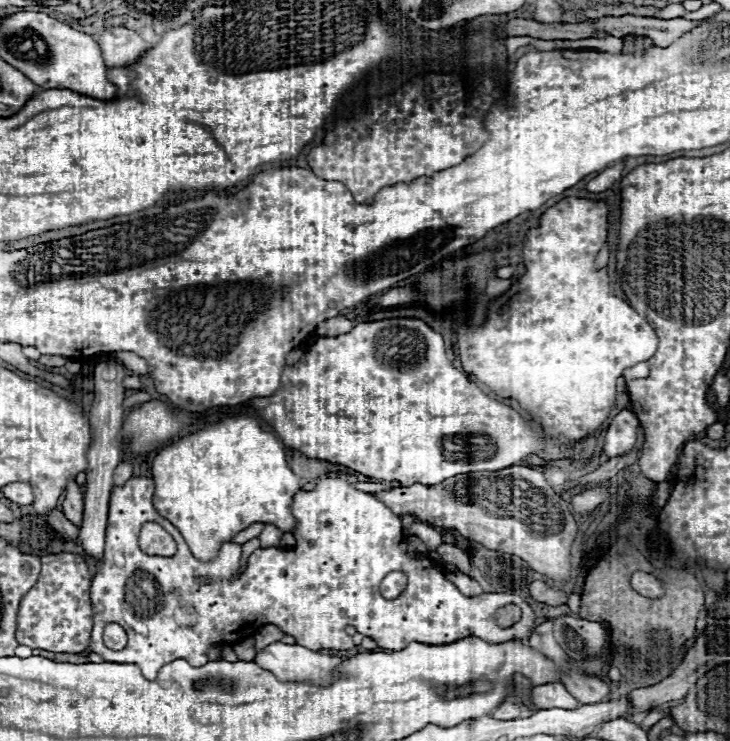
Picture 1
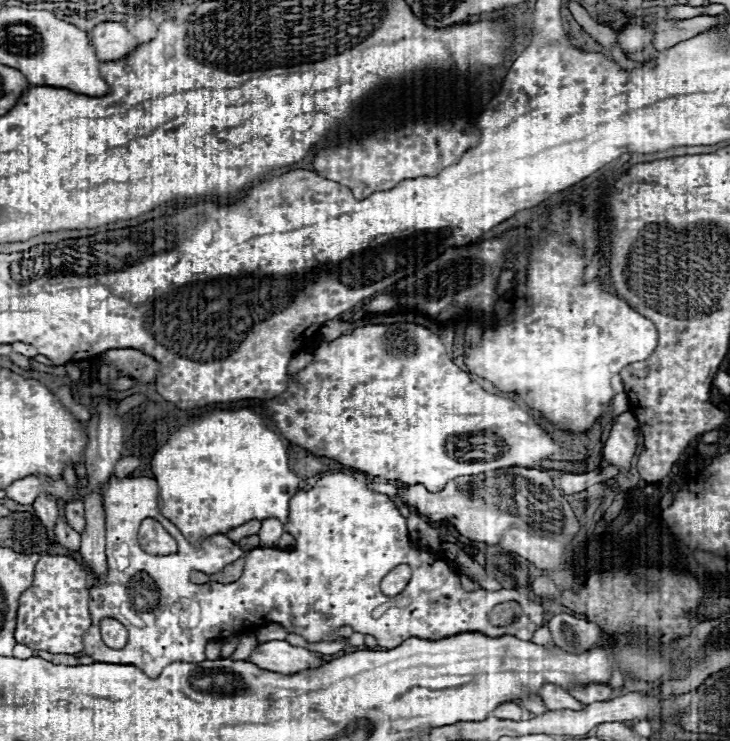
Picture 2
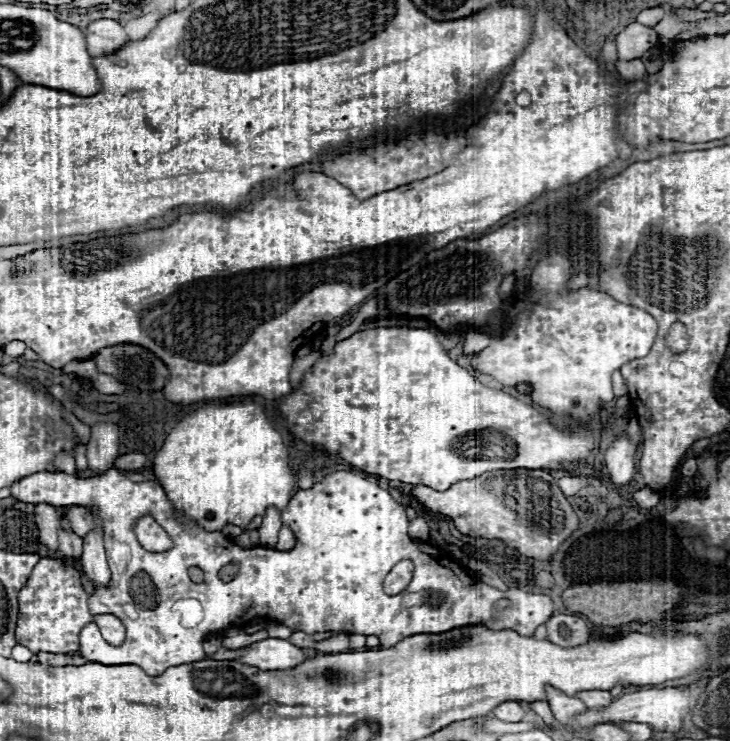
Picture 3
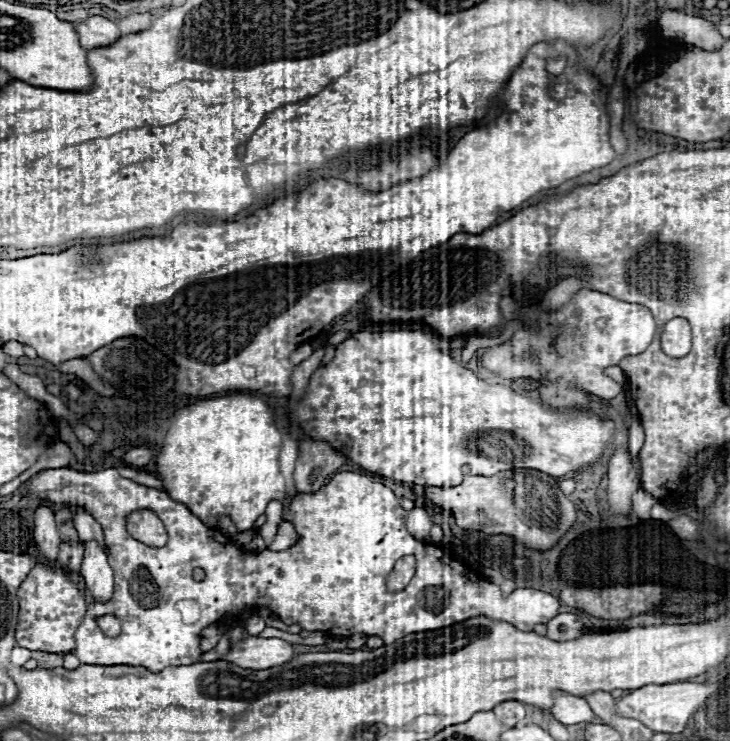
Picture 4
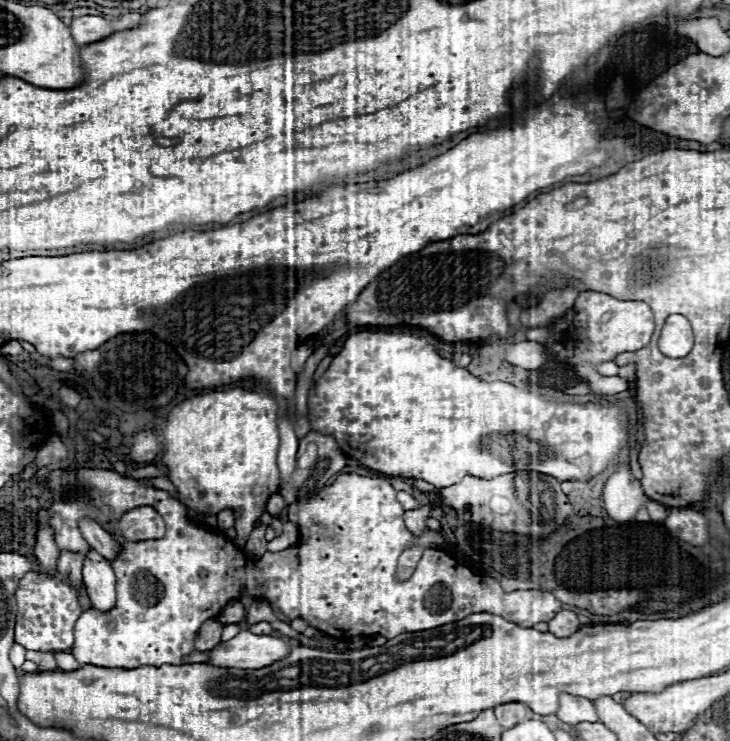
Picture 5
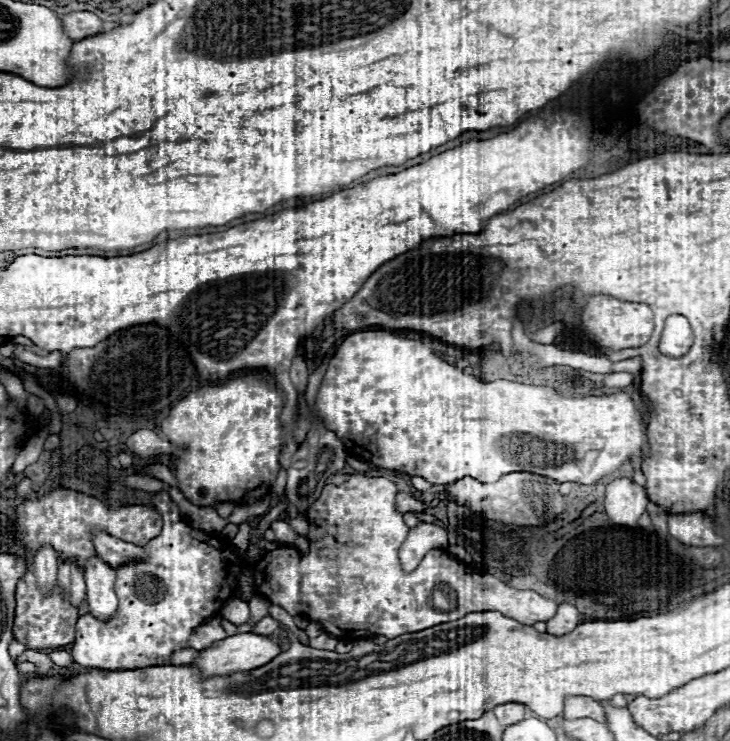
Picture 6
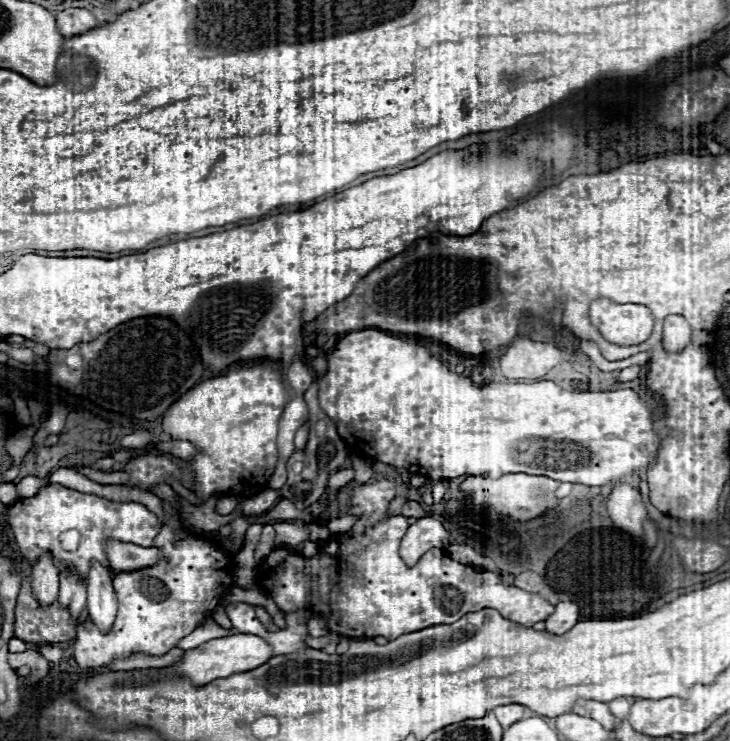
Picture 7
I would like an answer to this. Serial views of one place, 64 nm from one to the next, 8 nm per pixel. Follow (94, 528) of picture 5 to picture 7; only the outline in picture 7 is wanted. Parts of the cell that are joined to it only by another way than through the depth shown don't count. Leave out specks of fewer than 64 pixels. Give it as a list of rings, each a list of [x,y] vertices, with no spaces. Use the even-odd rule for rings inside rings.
[[[106,540],[106,558],[114,570],[132,572],[132,570],[156,564],[160,560],[160,550],[142,548],[142,546],[126,544],[118,540]]]

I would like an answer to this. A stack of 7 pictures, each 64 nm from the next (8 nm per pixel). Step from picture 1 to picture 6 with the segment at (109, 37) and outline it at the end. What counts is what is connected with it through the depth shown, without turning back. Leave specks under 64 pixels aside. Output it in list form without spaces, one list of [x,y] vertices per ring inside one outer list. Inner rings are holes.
[[[72,12],[62,16],[62,26],[66,30],[66,34],[78,42],[82,38],[88,38],[90,34],[102,34],[104,30],[104,22],[92,14],[92,12]]]

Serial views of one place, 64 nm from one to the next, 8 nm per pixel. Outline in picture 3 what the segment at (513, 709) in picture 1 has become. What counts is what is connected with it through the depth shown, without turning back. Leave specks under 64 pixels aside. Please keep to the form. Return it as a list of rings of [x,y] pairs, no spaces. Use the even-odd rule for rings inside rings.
[[[502,702],[492,710],[492,714],[504,722],[520,722],[524,716],[524,708],[518,702]]]

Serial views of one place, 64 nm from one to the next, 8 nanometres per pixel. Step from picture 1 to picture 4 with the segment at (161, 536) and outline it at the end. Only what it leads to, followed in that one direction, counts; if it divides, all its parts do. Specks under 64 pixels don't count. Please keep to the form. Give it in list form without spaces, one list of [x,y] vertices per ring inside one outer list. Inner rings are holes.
[[[138,510],[128,518],[128,532],[146,546],[166,546],[168,534],[164,524],[150,510]]]

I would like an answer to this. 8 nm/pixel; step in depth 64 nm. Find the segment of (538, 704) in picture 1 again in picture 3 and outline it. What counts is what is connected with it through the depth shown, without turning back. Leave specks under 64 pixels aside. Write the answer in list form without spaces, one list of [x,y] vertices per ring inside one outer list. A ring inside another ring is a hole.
[[[546,686],[546,698],[548,698],[548,704],[552,708],[552,714],[560,722],[566,722],[574,714],[580,714],[580,712],[586,712],[588,710],[582,700],[578,700],[576,696],[562,694],[562,690],[554,690],[552,686]]]

